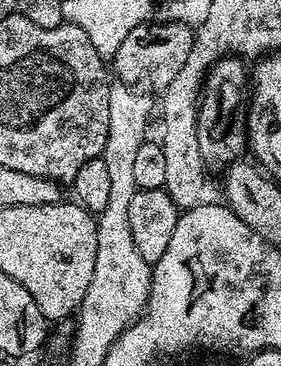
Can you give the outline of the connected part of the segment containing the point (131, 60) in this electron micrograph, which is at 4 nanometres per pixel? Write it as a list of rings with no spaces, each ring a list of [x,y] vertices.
[[[160,21],[157,24],[157,27],[152,27],[153,25],[136,27],[130,33],[126,33],[122,45],[118,45],[116,54],[111,56],[111,70],[115,78],[116,75],[120,78],[117,80],[121,84],[139,85],[141,88],[163,93],[170,85],[170,81],[174,81],[175,75],[182,70],[182,65],[190,53],[193,28],[186,23],[171,21]]]

